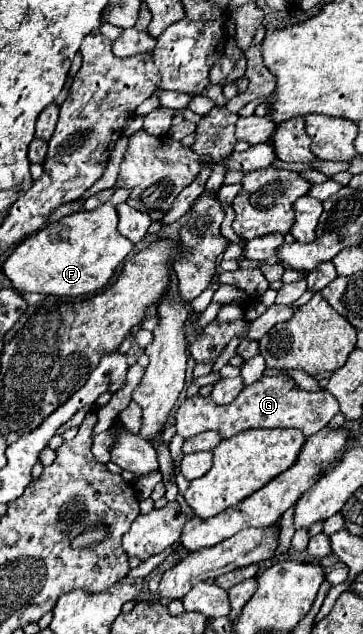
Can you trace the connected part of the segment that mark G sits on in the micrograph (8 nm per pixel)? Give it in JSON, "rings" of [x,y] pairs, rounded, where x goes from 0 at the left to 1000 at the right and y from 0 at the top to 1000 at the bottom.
{"rings":[[[725,593],[702,606],[675,609],[664,621],[625,640],[603,640],[581,628],[559,625],[515,628],[493,637],[482,662],[488,685],[499,685],[504,691],[526,691],[570,678],[598,678],[614,691],[636,691],[664,678],[686,675],[818,675],[840,688],[857,688],[879,681],[890,672],[901,672],[928,650],[934,634],[901,615],[840,618],[785,593]]]}

